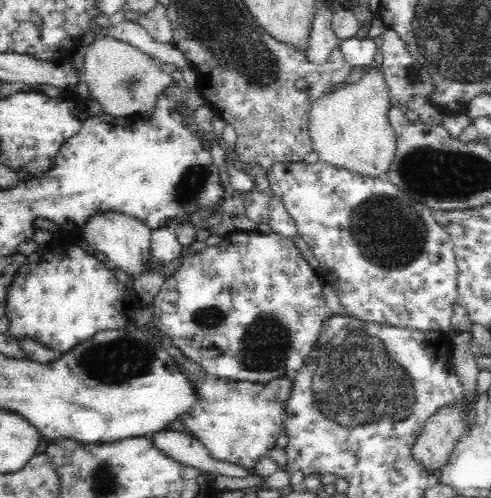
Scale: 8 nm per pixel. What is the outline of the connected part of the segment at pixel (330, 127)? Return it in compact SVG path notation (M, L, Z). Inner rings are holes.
M368 67L363 70L362 77L358 81L336 86L335 89L329 90L328 94L316 100L310 107L307 117L309 143L311 149L318 154L318 161L370 178L385 177L397 150L395 131L387 117L387 106L390 105L389 94L384 75L376 67Z

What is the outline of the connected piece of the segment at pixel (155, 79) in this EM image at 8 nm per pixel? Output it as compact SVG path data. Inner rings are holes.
M98 26L89 37L93 42L85 45L83 58L84 82L89 90L88 99L96 100L102 106L102 112L114 117L130 117L152 111L158 94L174 84L170 74L162 71L158 63L135 46L101 34Z

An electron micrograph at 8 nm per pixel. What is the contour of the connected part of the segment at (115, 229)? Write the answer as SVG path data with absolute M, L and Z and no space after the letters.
M104 212L88 220L81 238L92 246L94 254L100 256L110 270L126 272L132 280L136 281L145 273L152 273L161 268L161 264L152 257L151 233L149 227L135 218L117 212Z

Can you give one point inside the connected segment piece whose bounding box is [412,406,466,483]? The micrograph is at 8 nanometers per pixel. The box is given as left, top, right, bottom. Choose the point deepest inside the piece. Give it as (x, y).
(433, 447)

